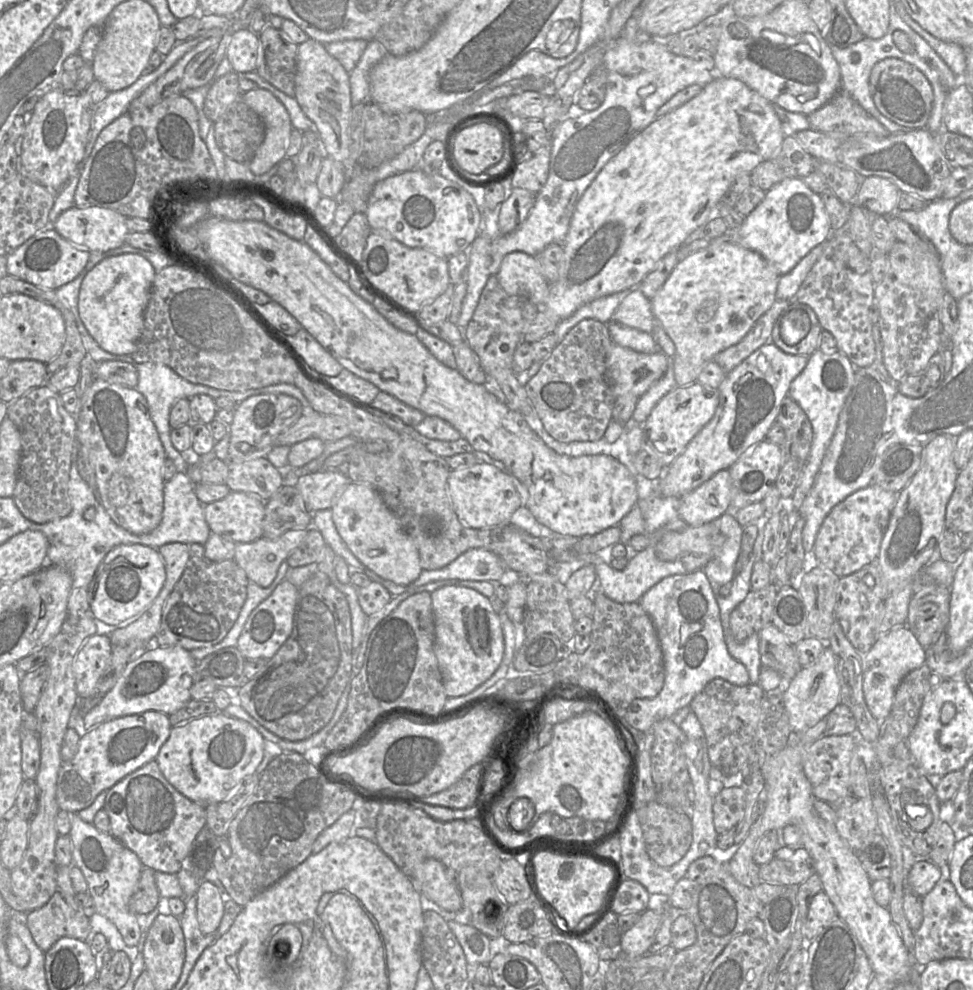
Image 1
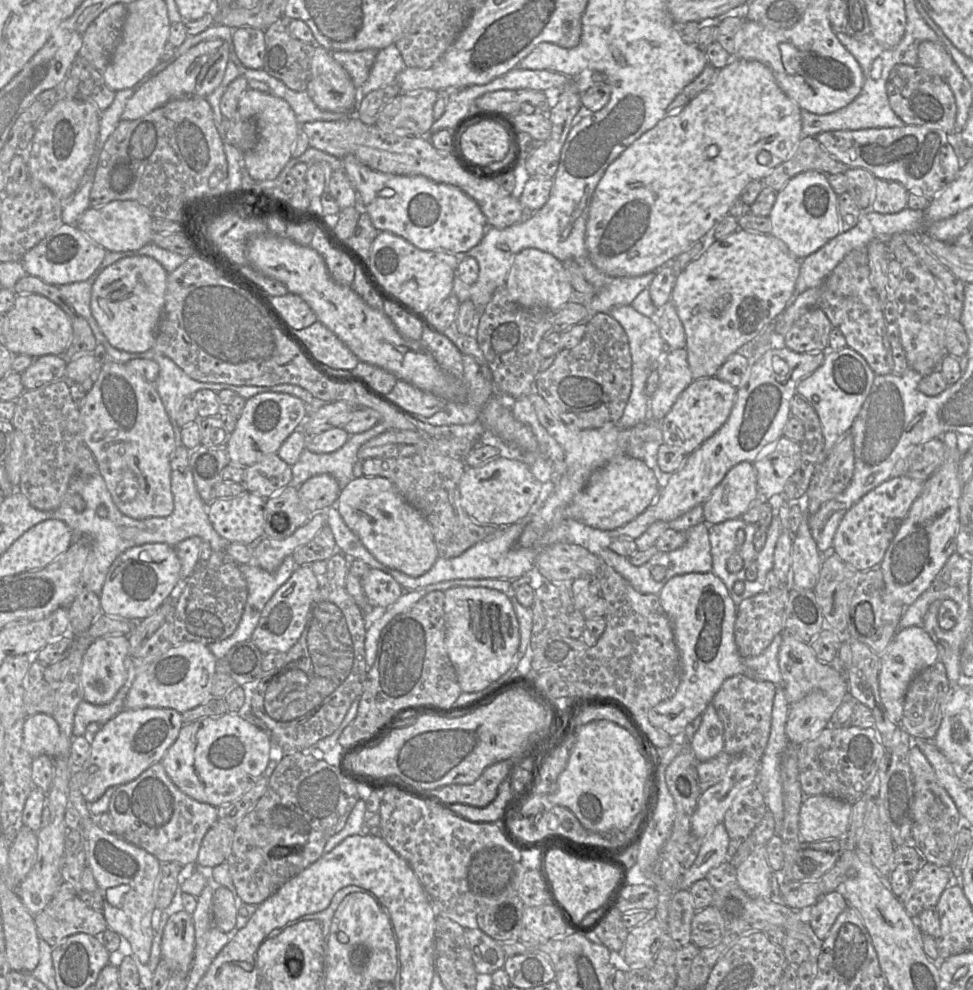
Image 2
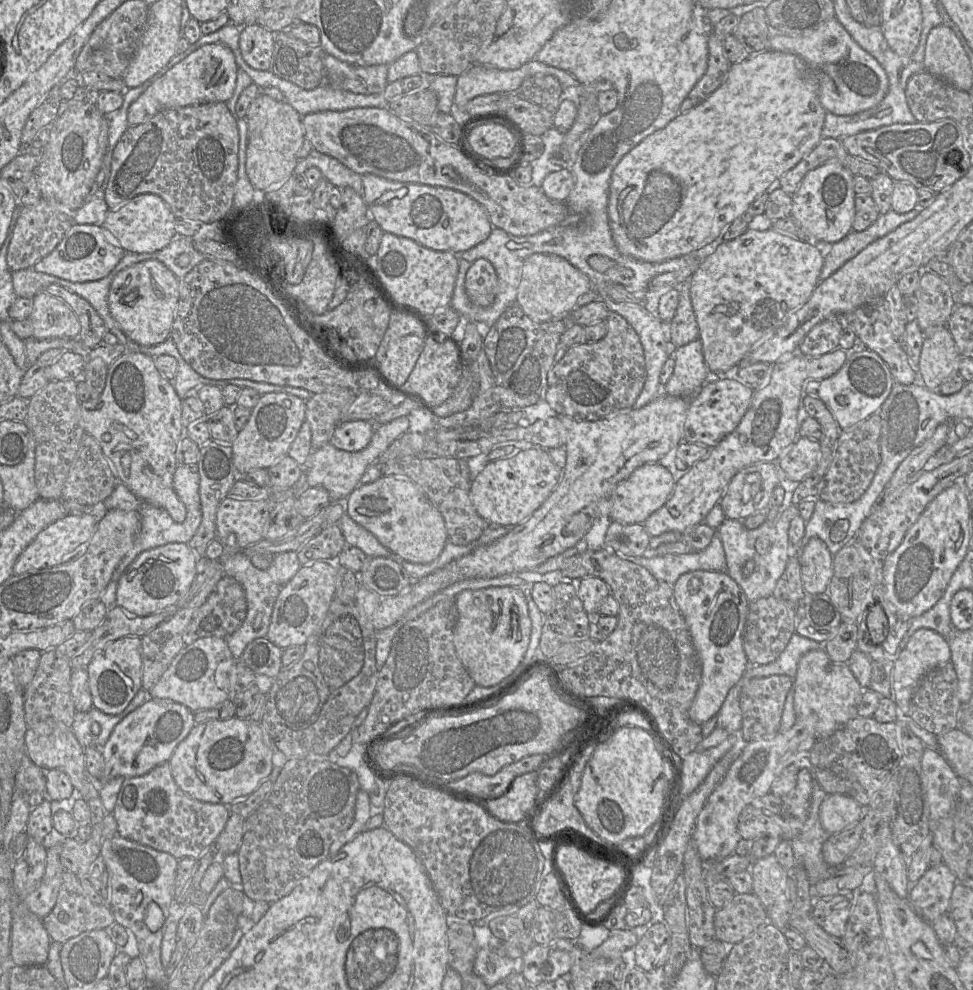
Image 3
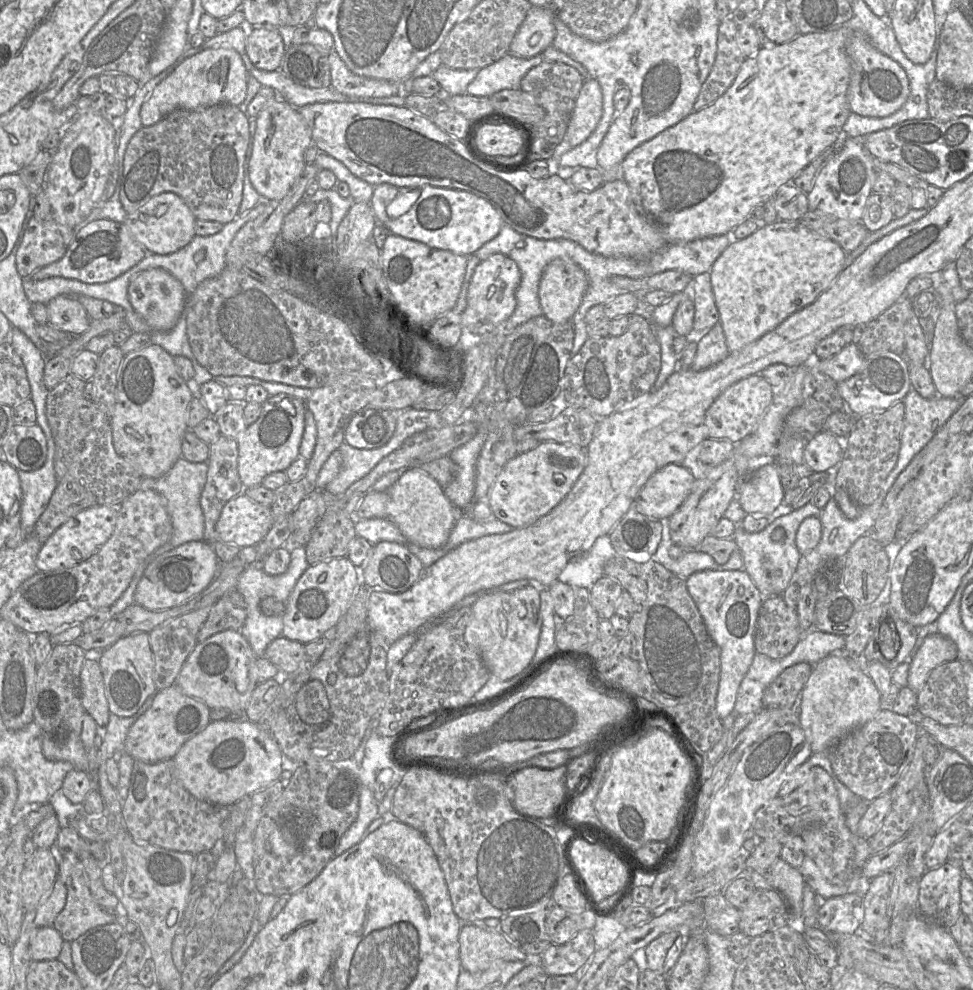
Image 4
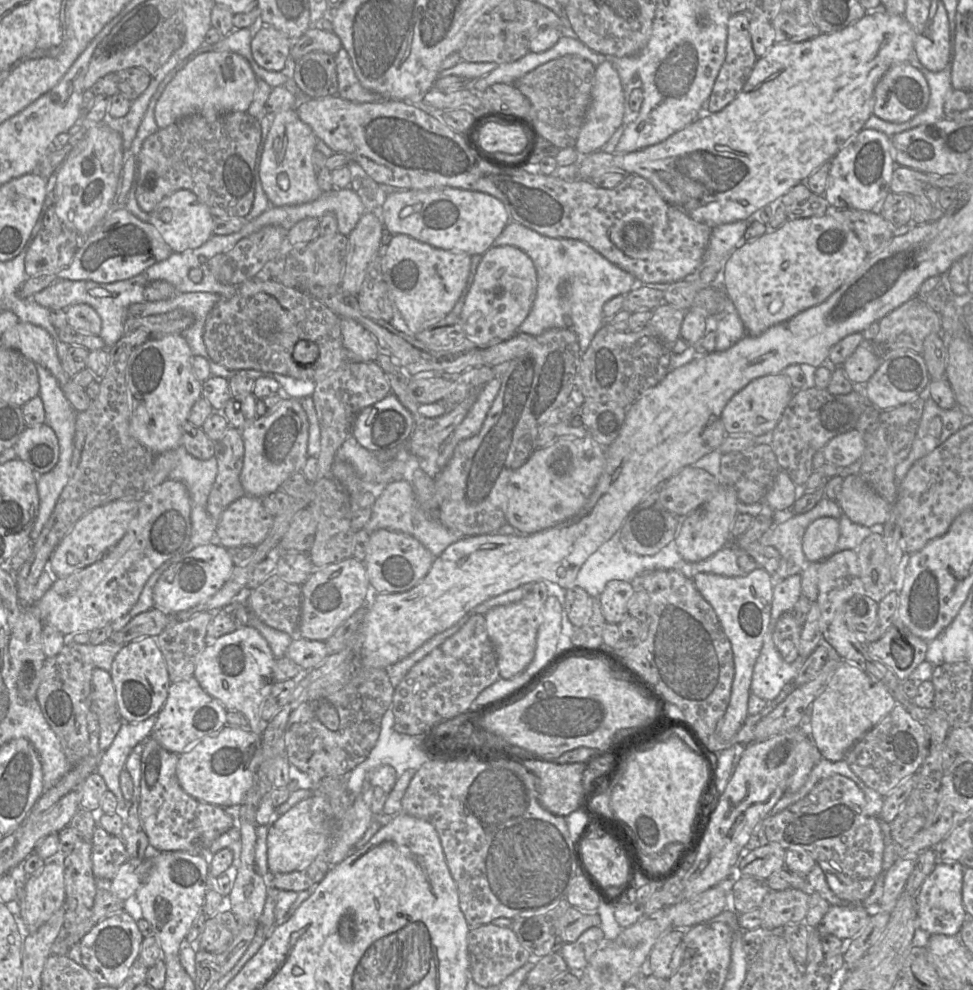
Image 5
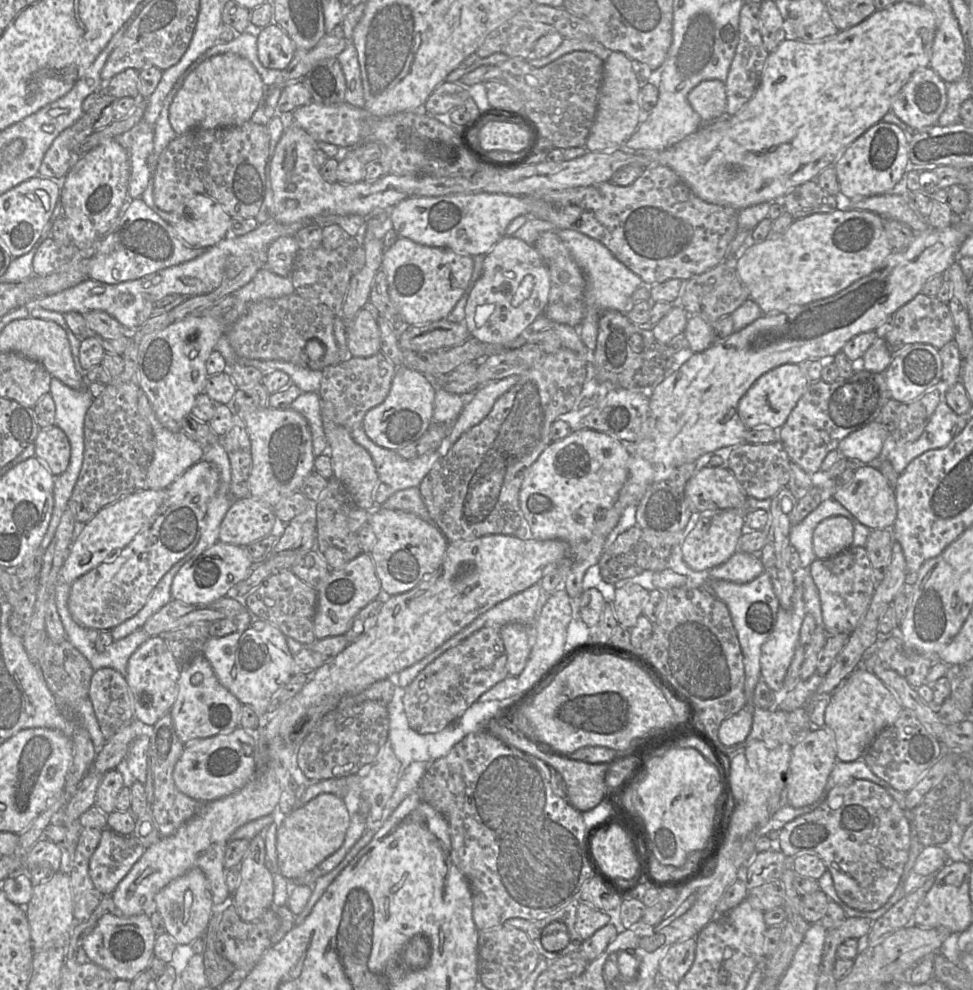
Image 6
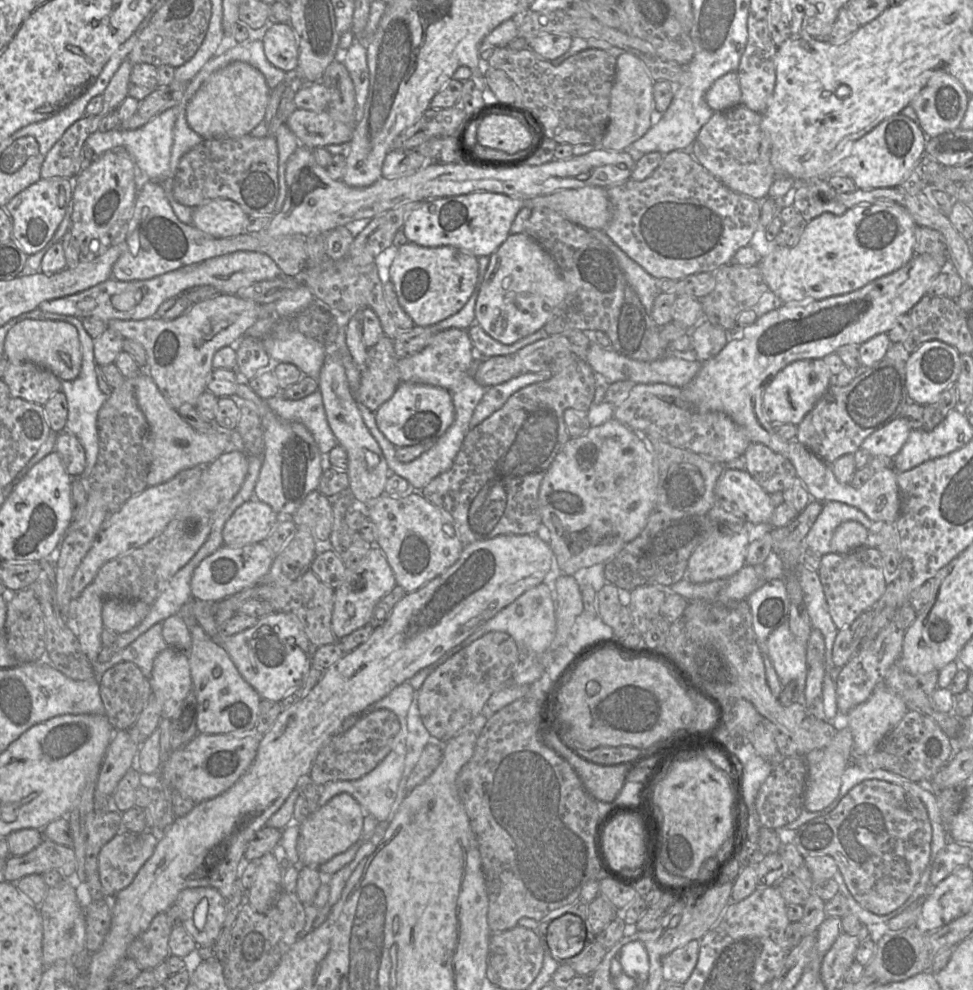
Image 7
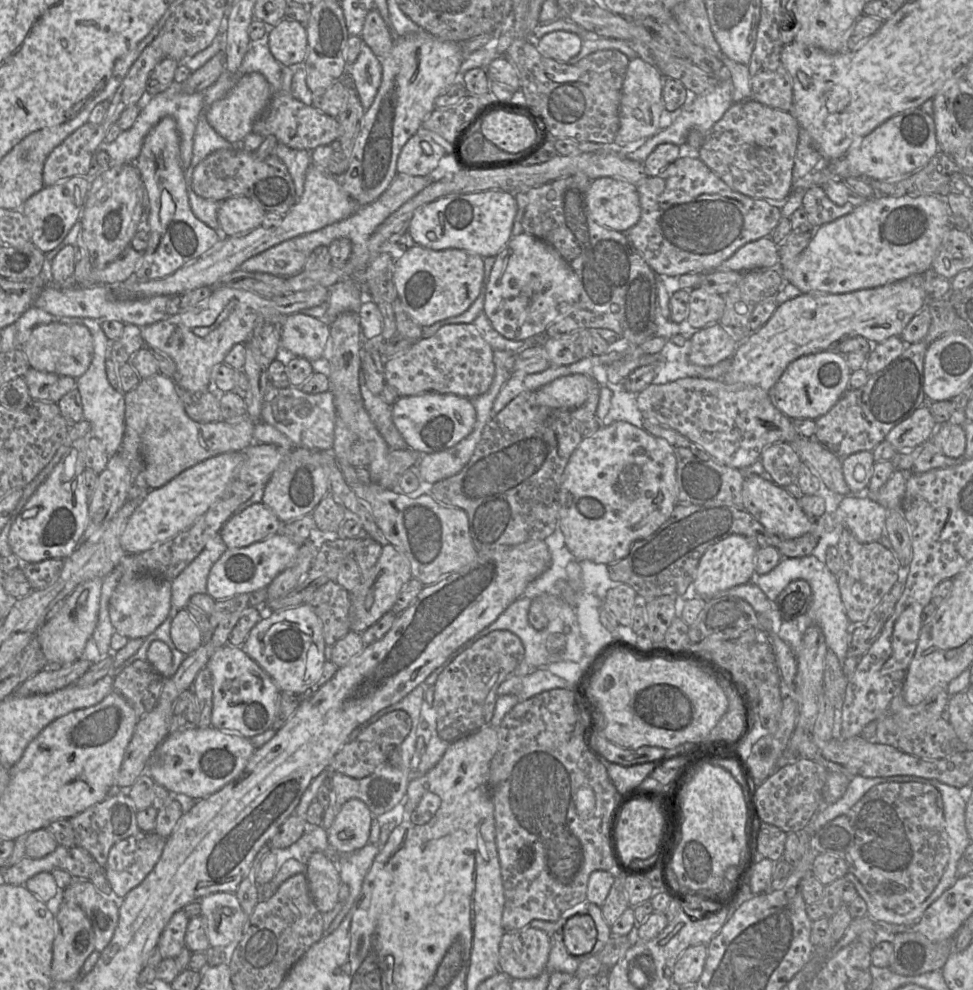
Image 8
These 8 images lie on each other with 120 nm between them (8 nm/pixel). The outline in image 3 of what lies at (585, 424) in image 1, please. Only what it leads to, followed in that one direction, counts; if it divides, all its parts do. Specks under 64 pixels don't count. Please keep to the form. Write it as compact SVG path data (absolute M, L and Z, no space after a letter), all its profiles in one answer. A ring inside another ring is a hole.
M611 312L606 335L593 343L569 347L550 369L545 400L558 414L576 420L593 421L631 408L647 376L644 350L639 336L621 315Z

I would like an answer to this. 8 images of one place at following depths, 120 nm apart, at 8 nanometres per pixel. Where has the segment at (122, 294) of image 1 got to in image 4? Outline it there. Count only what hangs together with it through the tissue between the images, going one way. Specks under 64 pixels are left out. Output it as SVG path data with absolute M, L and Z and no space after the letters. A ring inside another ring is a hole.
M161 268L148 269L136 274L128 286L131 308L140 315L152 332L166 332L172 329L183 315L186 291L182 284L168 271Z

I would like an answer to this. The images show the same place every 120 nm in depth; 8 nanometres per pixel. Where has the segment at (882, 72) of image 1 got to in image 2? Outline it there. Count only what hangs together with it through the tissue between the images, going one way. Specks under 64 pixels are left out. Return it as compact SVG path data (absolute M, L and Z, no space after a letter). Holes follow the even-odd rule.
M898 64L889 74L886 91L891 109L906 125L935 127L948 133L955 132L956 102L944 79L930 75L920 67Z

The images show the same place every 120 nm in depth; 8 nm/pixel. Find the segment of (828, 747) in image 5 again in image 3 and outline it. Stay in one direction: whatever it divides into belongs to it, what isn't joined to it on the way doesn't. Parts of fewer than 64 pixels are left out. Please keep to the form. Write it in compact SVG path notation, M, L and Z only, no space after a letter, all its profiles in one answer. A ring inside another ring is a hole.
M824 649L810 650L798 662L794 678L796 722L811 730L816 740L825 738L857 716L857 706L864 688L847 662L832 660Z

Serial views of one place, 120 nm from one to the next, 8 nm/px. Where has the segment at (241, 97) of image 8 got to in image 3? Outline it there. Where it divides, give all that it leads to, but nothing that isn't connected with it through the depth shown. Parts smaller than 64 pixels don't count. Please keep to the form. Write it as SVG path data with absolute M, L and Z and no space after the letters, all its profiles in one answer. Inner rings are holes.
M206 44L175 63L167 72L152 83L128 108L129 126L142 124L158 112L177 107L214 102L225 103L234 94L239 66L231 49L221 44Z

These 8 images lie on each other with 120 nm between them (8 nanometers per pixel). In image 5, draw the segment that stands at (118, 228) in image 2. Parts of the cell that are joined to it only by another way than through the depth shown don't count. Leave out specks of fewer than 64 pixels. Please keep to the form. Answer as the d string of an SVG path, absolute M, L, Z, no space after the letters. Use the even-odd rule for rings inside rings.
M182 189L163 198L150 212L149 223L160 233L174 253L196 249L206 243L213 235L214 216L208 207L190 190Z

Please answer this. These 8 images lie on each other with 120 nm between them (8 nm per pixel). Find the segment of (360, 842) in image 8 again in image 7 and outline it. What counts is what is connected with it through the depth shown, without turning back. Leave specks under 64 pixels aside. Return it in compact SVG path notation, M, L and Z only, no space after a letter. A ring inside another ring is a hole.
M340 793L327 803L319 806L314 812L299 824L297 839L297 854L302 866L319 867L334 856L348 850L362 841L362 829L365 811L354 797Z

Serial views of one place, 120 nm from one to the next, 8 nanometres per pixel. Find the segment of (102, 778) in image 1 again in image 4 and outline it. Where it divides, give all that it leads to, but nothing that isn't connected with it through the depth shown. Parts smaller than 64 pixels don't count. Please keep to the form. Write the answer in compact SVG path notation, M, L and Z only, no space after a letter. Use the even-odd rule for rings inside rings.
M176 684L157 691L151 706L130 727L124 753L147 764L173 759L181 746L201 732L210 722L210 711L204 702L188 696Z

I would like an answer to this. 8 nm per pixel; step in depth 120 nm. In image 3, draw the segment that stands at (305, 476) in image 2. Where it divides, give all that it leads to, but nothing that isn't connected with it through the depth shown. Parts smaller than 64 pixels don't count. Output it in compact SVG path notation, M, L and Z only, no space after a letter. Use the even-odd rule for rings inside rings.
M401 416L387 423L376 425L370 442L359 451L341 450L330 443L312 450L304 466L302 466L308 485L324 488L329 493L332 501L345 501L348 495L361 484L360 479L366 469L379 459L379 456L386 451L393 441L408 430L409 419L407 416Z

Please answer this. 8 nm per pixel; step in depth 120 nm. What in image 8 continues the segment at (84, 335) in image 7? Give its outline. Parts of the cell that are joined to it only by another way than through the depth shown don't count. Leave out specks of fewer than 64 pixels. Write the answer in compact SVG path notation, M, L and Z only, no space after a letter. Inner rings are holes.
M72 317L63 324L78 324L85 326L91 333L94 343L93 358L87 371L76 378L76 389L79 391L84 420L90 423L92 436L96 437L105 447L108 457L120 450L125 433L125 398L124 392L116 391L109 383L105 370L107 348L110 340L104 334L100 323L91 318Z

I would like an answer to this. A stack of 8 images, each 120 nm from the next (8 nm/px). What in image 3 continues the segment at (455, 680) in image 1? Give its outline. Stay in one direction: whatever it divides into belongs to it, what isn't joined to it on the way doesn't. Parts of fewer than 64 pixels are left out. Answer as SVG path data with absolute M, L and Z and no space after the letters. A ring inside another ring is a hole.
M492 587L466 590L455 597L458 620L454 646L476 686L496 686L510 677L521 663L531 636L531 619L525 589Z

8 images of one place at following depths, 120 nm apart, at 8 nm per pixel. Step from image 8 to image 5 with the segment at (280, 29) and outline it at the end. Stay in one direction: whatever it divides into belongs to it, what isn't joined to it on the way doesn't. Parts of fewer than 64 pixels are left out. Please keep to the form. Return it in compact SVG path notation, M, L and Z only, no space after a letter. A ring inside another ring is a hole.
M263 26L251 41L256 63L268 71L288 71L292 41L272 26Z

